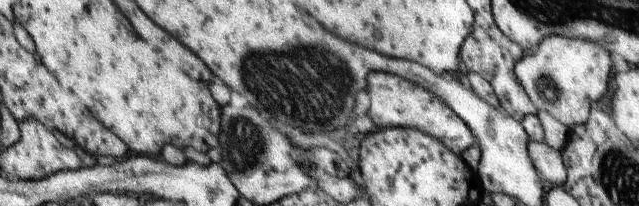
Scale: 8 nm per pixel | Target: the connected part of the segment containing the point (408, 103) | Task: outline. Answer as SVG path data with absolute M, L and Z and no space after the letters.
M374 72L369 75L369 86L366 92L370 96L370 107L367 114L370 115L377 128L403 127L416 128L441 140L450 151L461 155L472 143L474 143L473 130L449 106L437 95L434 95L421 84L415 84L402 76L388 72Z

